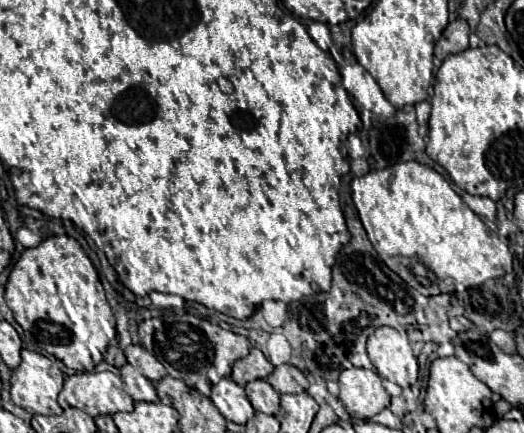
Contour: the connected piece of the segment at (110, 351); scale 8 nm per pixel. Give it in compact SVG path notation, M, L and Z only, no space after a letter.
M109 346L104 354L104 359L117 368L121 368L127 362L123 350L117 346Z

